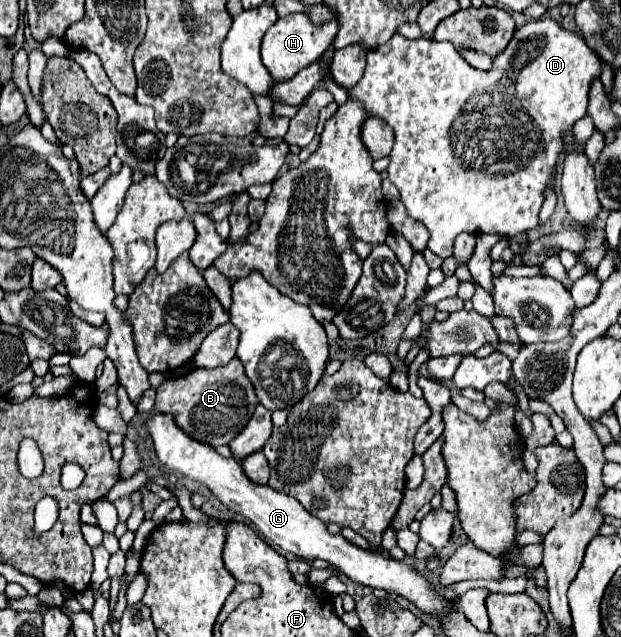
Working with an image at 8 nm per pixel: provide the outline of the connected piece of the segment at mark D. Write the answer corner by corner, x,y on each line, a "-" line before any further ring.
550,17
538,19
538,21
530,21
524,27
520,27
512,41
508,43
508,47
498,53
492,59
492,69
490,71
480,71
474,69
472,65
468,65
460,53
454,49
454,45
450,41
432,41
432,39
406,39
400,33
396,33
388,43
372,49
368,53
368,63
366,63
366,71
364,77
348,91
350,99
356,99
364,105
364,111
368,115
380,117
384,119
392,129
394,129
394,147
390,151
390,165
388,165
388,179
398,187
400,191
400,199
406,205
406,211
412,219
424,223
424,227
430,231
430,239
428,239
428,249
432,253
436,253
438,257
446,259
452,255
452,245
454,239
462,233
462,231
478,231
478,235
482,233
494,233
494,235
506,235
506,237
516,237
520,233
526,233
528,229
534,229
538,225
538,211
544,203
544,193
548,191
550,183
556,181
556,165
558,165
558,157
564,151
564,135
568,131
572,131
574,123
578,119
582,119
586,115
586,107
588,107
588,89
594,77
600,75
600,61
594,55
594,51
584,43
582,37
578,37
572,31
566,31
564,27
560,27
556,21
552,21

